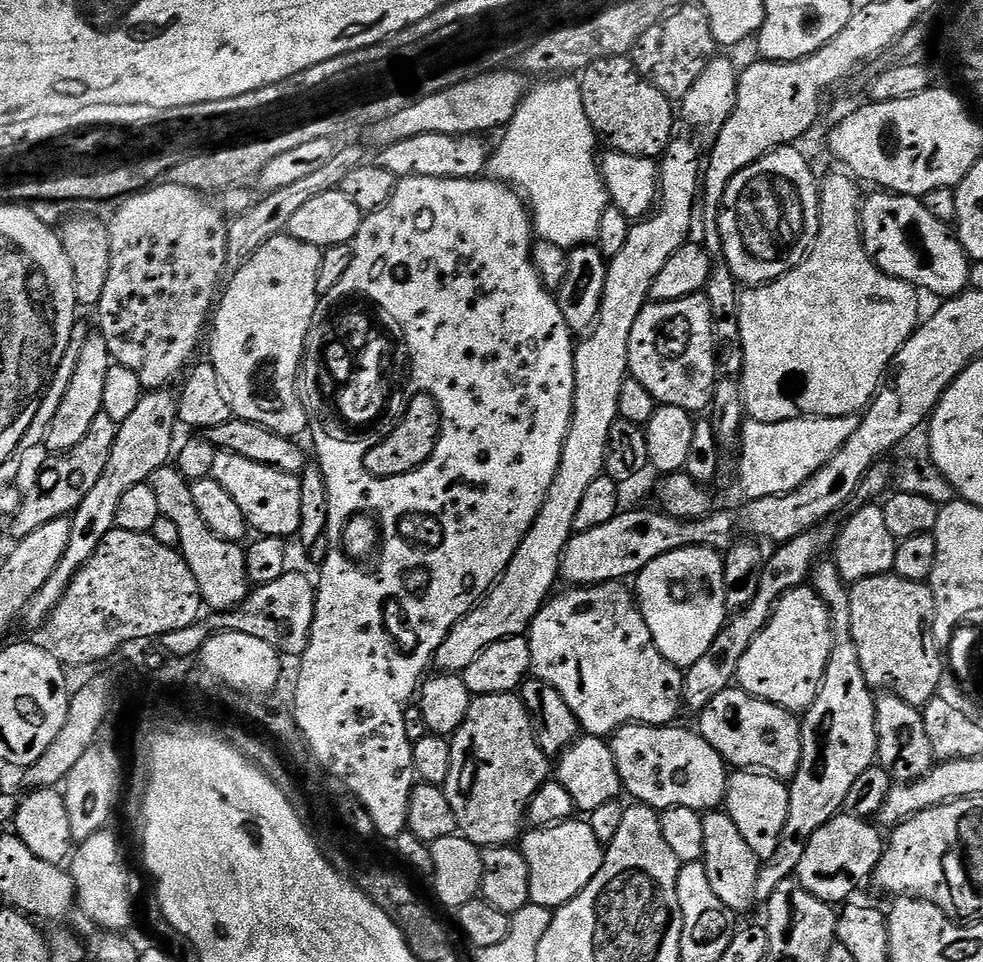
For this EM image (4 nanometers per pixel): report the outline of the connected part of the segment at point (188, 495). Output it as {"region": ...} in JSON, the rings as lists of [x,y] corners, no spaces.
{"region":[[[165,466],[157,470],[151,481],[154,494],[158,494],[160,515],[170,518],[178,526],[179,551],[190,566],[200,587],[200,599],[217,613],[223,614],[237,608],[247,599],[250,591],[248,578],[248,553],[237,541],[223,540],[210,530],[192,497],[192,485],[184,479],[179,467]]]}

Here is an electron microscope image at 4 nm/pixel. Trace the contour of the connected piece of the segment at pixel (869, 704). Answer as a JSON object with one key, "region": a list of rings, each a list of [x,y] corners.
{"region":[[[825,558],[812,569],[810,586],[822,598],[832,619],[830,662],[818,698],[802,716],[802,758],[790,781],[790,810],[784,832],[780,835],[780,845],[771,861],[760,865],[756,887],[757,897],[760,898],[771,898],[776,893],[776,887],[795,873],[810,838],[814,838],[826,822],[841,815],[854,782],[877,763],[877,697],[866,682],[866,674],[862,674],[862,662],[858,662],[858,646],[854,646],[850,626],[849,585],[840,567]]]}

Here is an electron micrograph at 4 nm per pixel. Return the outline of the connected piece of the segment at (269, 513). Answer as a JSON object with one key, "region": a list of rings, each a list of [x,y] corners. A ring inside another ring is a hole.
{"region":[[[217,451],[212,476],[227,492],[234,502],[242,506],[249,525],[256,528],[261,537],[278,536],[281,538],[295,537],[302,522],[302,486],[300,476],[284,472],[281,468],[266,466],[262,462],[250,462],[250,458],[242,458],[233,452]]]}

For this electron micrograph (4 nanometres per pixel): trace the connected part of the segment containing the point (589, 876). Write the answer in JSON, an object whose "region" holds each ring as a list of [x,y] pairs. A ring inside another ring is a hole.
{"region":[[[573,818],[565,824],[554,824],[550,828],[529,833],[529,836],[527,833],[523,837],[522,851],[530,872],[531,903],[537,908],[555,910],[587,893],[604,864],[606,851],[590,824],[583,819]]]}

